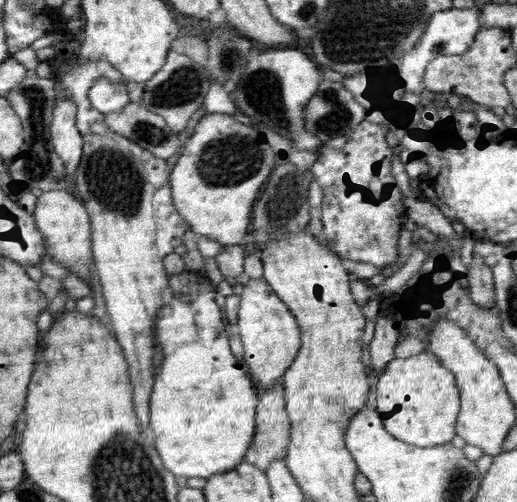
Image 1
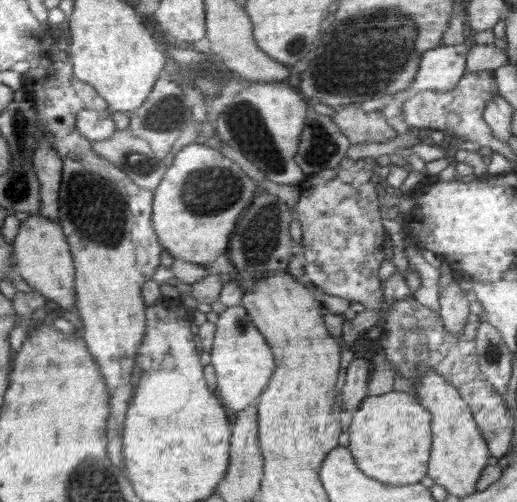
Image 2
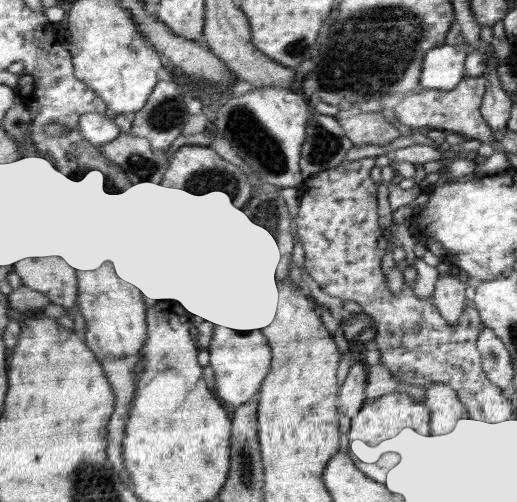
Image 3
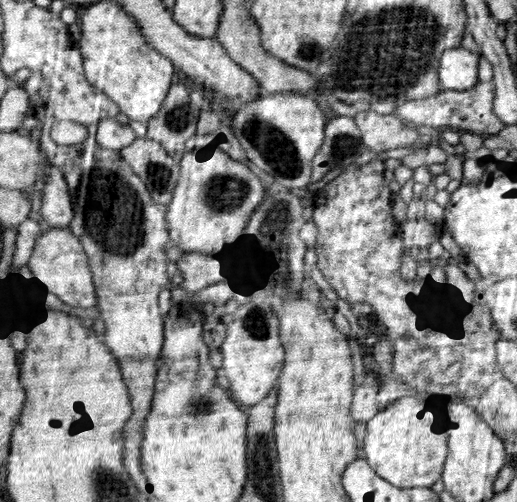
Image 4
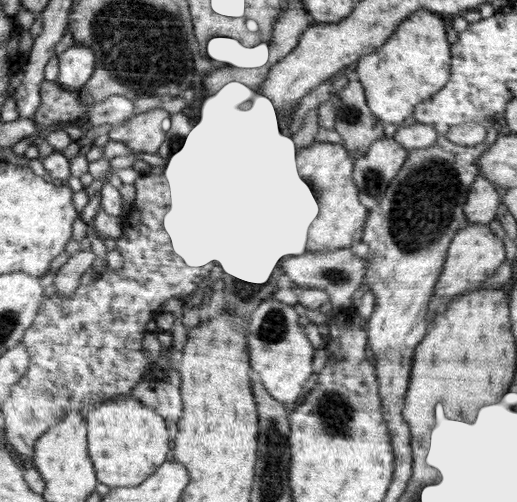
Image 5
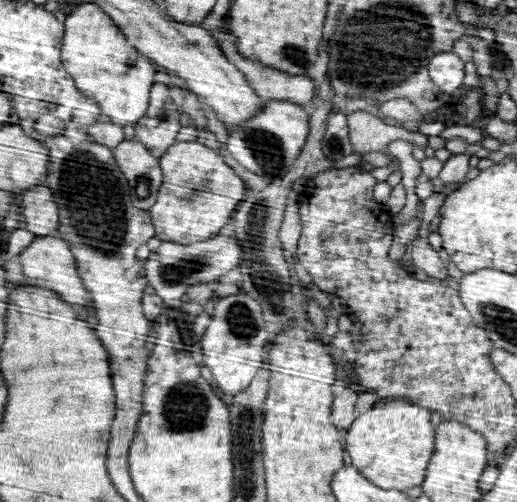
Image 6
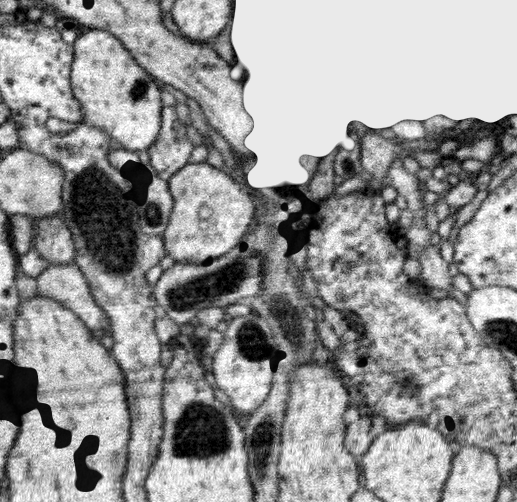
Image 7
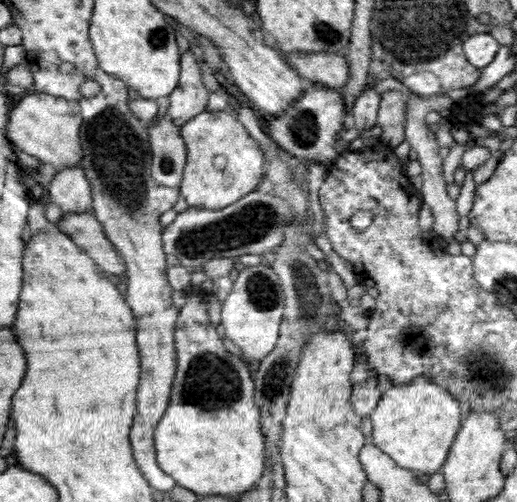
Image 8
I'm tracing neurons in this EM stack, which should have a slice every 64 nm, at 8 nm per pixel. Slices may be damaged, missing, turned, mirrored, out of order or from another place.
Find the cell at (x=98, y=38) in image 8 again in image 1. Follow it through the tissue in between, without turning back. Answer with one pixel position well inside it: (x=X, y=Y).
(x=126, y=23)

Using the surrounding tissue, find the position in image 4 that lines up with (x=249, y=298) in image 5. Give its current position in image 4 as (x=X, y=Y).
(x=280, y=296)

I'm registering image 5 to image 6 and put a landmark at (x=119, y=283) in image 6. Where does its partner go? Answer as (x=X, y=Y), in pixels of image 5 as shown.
(x=399, y=281)

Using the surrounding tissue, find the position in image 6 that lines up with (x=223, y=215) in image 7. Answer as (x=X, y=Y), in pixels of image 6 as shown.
(x=210, y=193)

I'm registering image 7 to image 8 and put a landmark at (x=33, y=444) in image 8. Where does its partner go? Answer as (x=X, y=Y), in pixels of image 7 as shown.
(x=27, y=501)

